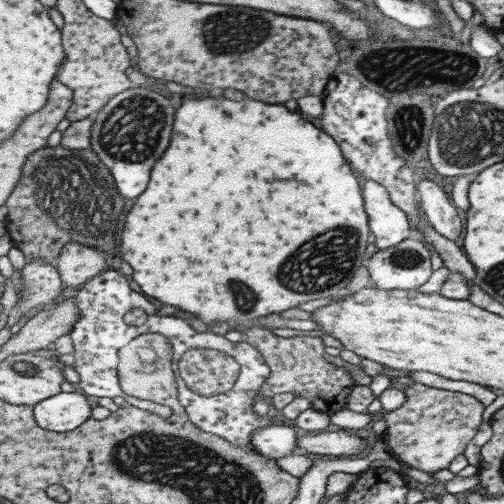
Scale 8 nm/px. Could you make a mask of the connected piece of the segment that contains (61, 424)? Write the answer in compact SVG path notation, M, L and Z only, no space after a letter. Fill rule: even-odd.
M77 389L72 393L61 391L57 396L53 396L47 400L43 400L42 403L34 405L34 415L39 427L47 431L61 433L75 431L91 418L91 400L89 396L79 392Z

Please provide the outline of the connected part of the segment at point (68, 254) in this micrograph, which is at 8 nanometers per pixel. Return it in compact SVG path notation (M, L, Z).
M70 242L62 248L57 260L64 286L76 288L101 274L107 266L106 254L94 246Z

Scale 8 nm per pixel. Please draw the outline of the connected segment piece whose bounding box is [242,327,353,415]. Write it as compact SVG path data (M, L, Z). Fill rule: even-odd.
M246 328L242 331L245 342L253 344L262 354L271 368L271 375L260 388L259 396L272 397L281 392L292 392L309 402L310 408L333 414L346 406L348 396L353 388L353 380L349 378L345 368L333 366L323 360L323 342L317 336L295 336L281 338L266 328Z

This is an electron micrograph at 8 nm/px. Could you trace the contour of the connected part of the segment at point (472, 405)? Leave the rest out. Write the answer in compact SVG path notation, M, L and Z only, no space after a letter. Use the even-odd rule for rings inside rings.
M419 383L408 386L404 393L403 404L395 410L387 411L382 417L387 424L383 436L387 438L391 454L401 463L417 470L430 473L446 469L453 458L464 454L467 444L477 433L482 423L483 404L475 397L461 392Z

